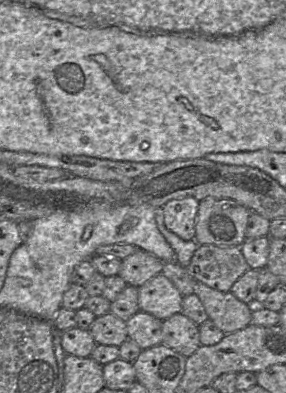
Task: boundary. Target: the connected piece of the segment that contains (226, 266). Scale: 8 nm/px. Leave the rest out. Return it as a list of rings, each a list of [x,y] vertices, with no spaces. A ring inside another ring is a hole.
[[[199,245],[186,269],[195,281],[229,292],[249,266],[240,247]]]

